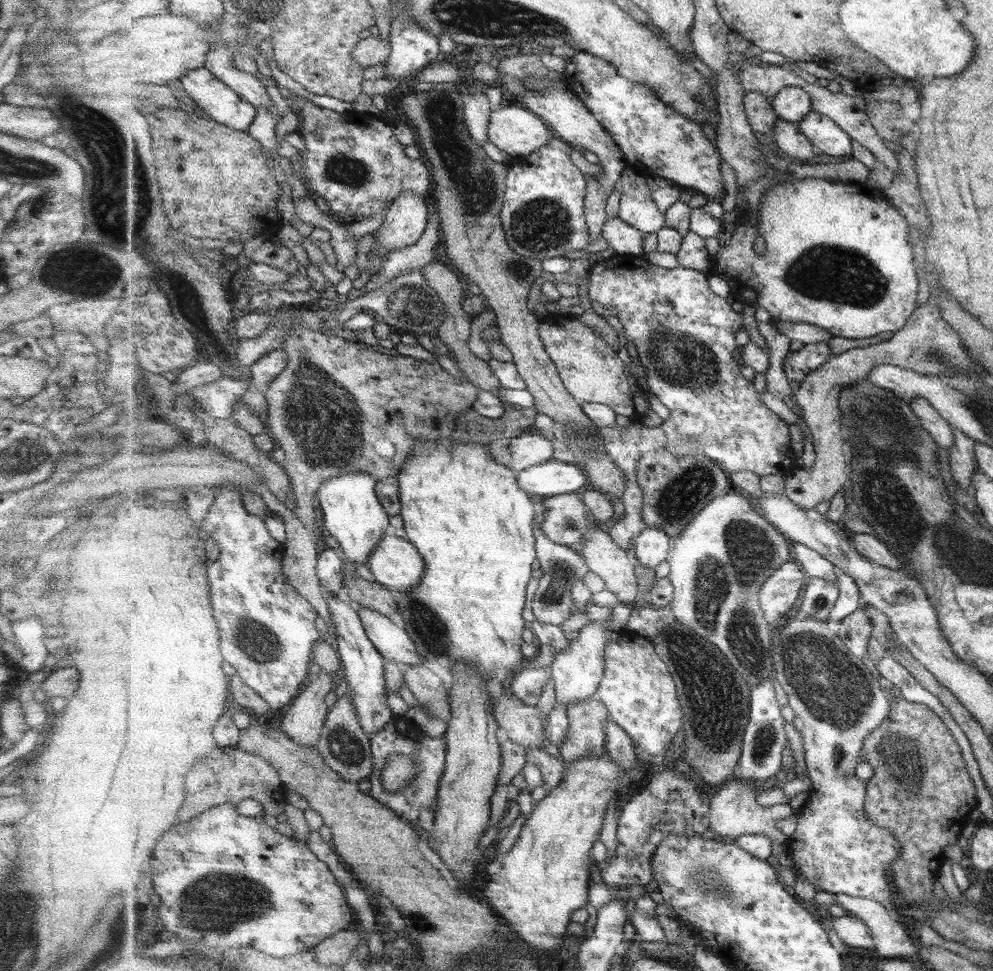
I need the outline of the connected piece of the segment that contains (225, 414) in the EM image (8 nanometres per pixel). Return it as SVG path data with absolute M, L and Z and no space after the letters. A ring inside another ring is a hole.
M221 377L217 382L193 388L194 402L201 401L203 409L218 419L231 417L233 406L247 394L253 383L247 378Z

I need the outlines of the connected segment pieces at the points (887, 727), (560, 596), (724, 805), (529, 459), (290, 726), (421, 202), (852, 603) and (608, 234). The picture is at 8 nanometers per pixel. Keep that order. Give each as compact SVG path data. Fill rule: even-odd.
M897 687L891 689L891 694L897 697L897 702L892 703L890 716L886 720L883 720L883 724L881 724L877 730L871 732L872 734L866 739L864 753L863 756L861 756L863 762L871 763L873 769L875 769L873 778L867 781L866 812L874 824L879 824L879 827L891 829L891 831L895 833L897 840L901 842L901 856L891 864L890 878L892 886L895 886L897 892L901 894L900 896L904 898L907 903L919 904L919 902L923 901L933 902L935 900L935 896L933 896L933 882L938 880L939 868L941 868L941 864L946 860L944 854L945 847L958 844L958 840L962 836L964 828L974 819L973 811L977 808L977 790L975 790L975 782L971 780L971 776L969 776L969 772L967 772L967 768L965 768L965 760L963 760L961 746L959 746L959 742L955 740L953 732L951 732L951 730L947 728L947 724L943 722L943 718L941 718L934 709L931 709L929 705L904 700Z
M533 523L533 536L535 536L538 548L538 562L541 570L543 570L543 576L540 578L537 594L530 605L533 607L537 619L561 627L561 624L567 622L571 616L574 605L573 587L576 586L577 579L579 579L579 570L583 568L583 564L575 548L553 542L542 531L541 524Z
M743 780L727 782L712 791L710 795L710 829L713 830L715 837L733 840L751 834L765 834L775 842L777 854L790 850L791 837L787 837L787 834L783 834L777 828L777 822L788 816L798 815L800 810L796 812L793 806L789 806L789 803L775 804L765 808L765 806L757 804L757 795L758 784L753 781L743 782Z
M531 432L518 437L497 439L488 444L491 456L515 472L545 464L553 458L553 442L541 433Z
M325 669L311 678L310 689L294 700L283 718L280 730L299 746L316 747L331 708L326 697L336 688L337 676Z
M403 192L398 200L395 200L386 212L385 221L381 228L374 233L376 239L376 247L387 250L387 253L395 252L395 250L405 249L409 246L417 245L419 240L422 240L423 234L430 224L429 208L427 202L420 195L413 192Z
M837 570L837 577L840 597L831 610L831 618L827 620L834 627L837 627L842 620L853 614L863 604L861 591L855 578L841 570Z
M618 217L606 221L602 235L607 244L615 250L616 255L634 256L637 260L645 257L643 252L645 236L645 233Z

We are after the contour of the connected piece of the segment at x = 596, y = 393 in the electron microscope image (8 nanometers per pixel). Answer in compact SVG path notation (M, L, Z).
M569 313L549 314L541 320L540 337L547 353L559 369L567 390L581 403L597 402L615 409L617 414L632 418L635 423L643 422L649 412L647 390L637 384L627 370L619 354L597 335L594 328L580 322Z

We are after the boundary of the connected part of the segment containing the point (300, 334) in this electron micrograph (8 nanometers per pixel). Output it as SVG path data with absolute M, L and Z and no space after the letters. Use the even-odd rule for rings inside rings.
M301 321L295 325L294 332L290 332L282 345L282 350L289 356L289 365L271 384L264 395L268 403L268 419L265 424L266 431L272 437L276 446L279 446L285 454L283 460L283 467L288 472L290 480L292 481L293 494L290 498L290 508L294 514L305 524L305 528L309 528L313 532L313 536L317 536L318 542L322 541L322 533L320 526L317 525L317 518L315 518L315 500L322 484L325 484L327 480L334 478L337 475L343 475L345 473L355 473L359 471L361 473L369 473L377 478L378 481L387 479L392 476L398 476L399 472L403 470L407 458L415 452L415 448L419 448L421 444L427 442L433 442L433 440L445 440L449 436L455 433L457 423L459 420L459 414L461 412L467 412L469 408L472 408L473 402L477 400L478 388L475 383L471 381L461 380L453 376L450 372L447 372L437 361L426 362L411 356L406 357L392 356L389 354L383 354L383 352L375 352L373 349L361 348L356 342L350 342L338 338L337 336L329 336L325 334L323 329L313 330L309 327L303 327Z

